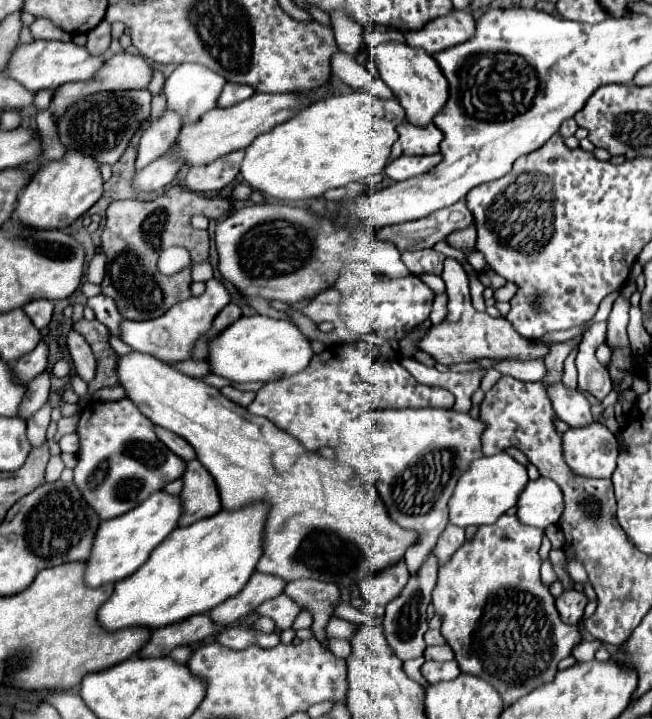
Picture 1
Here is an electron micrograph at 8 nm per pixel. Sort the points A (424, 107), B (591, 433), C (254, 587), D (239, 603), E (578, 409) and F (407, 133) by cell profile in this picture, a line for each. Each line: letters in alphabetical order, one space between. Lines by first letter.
A
B
C D
E
F

